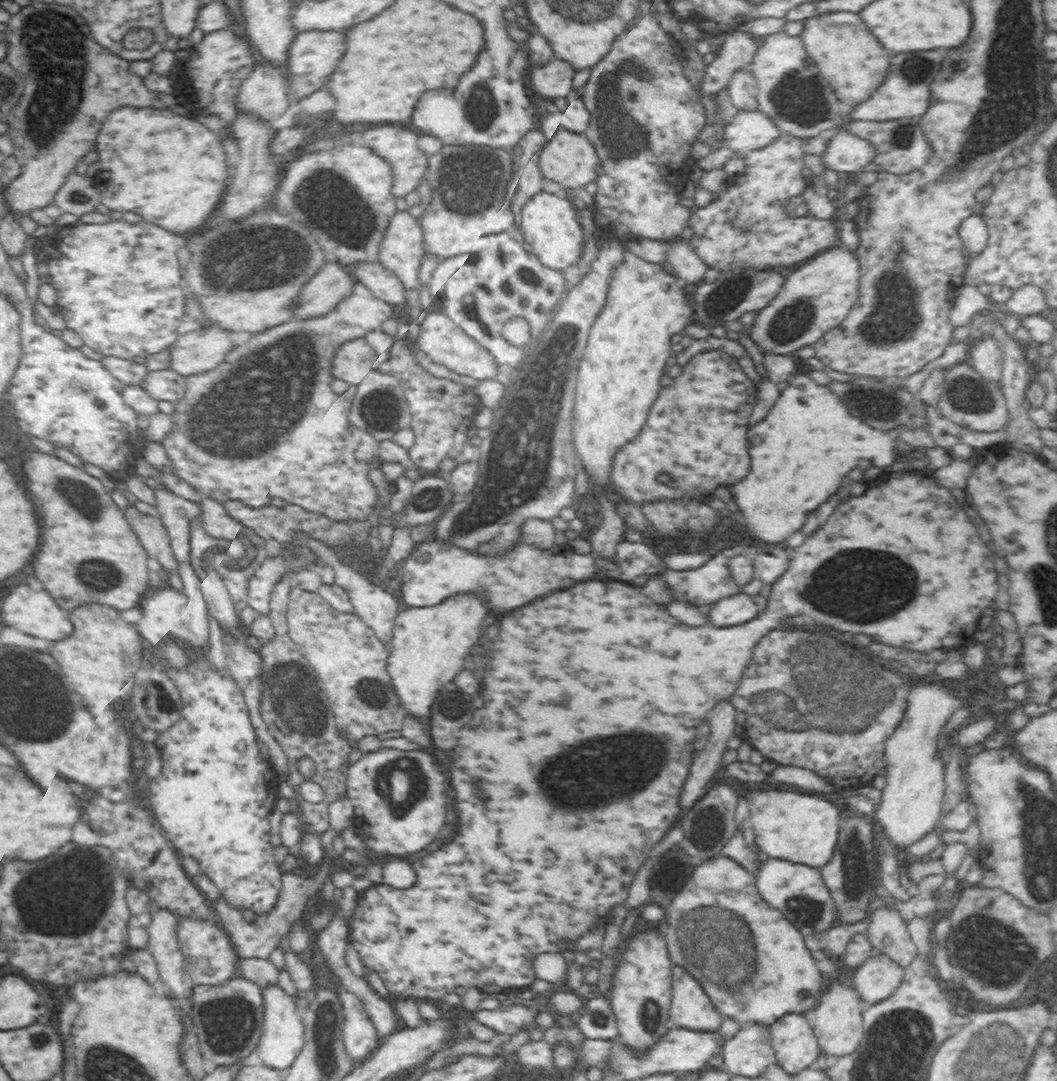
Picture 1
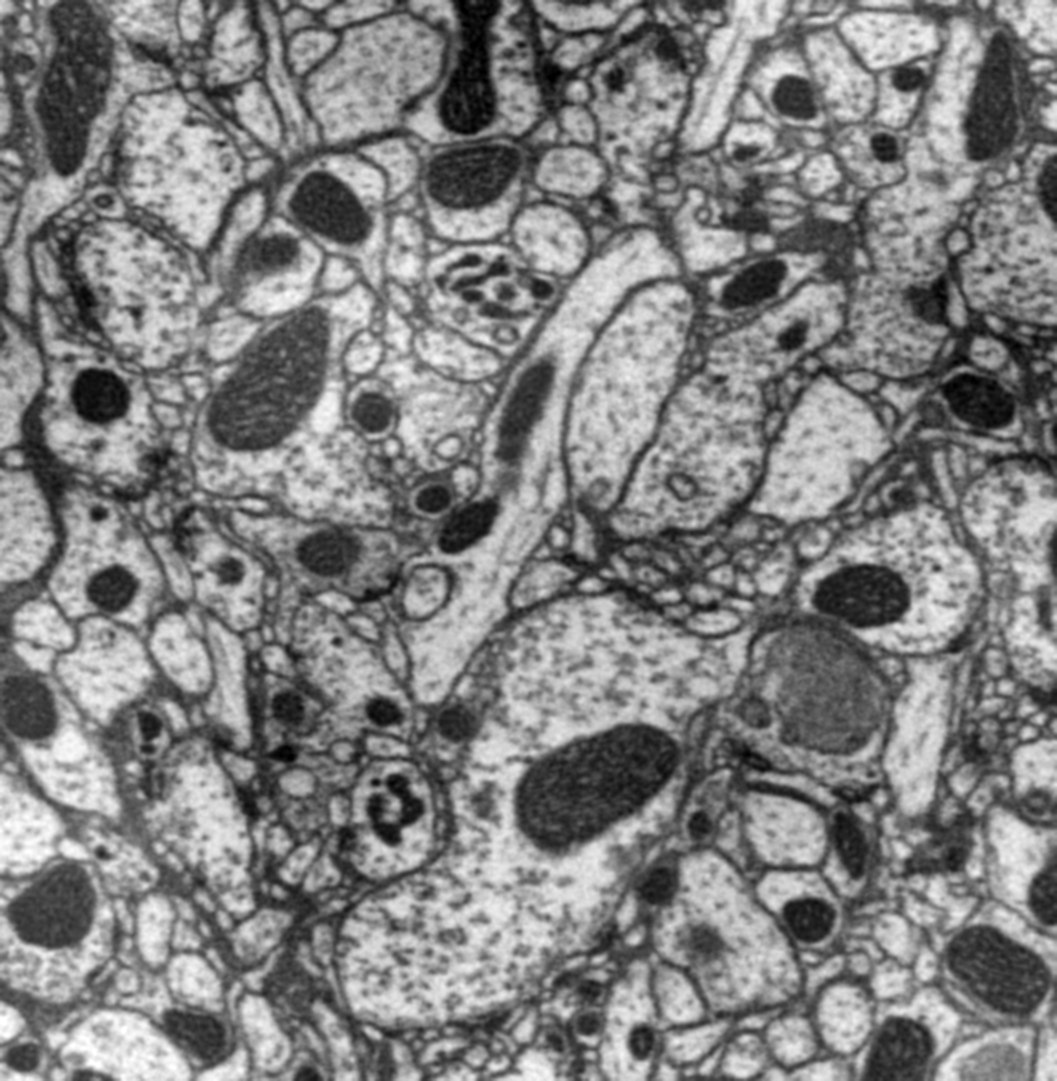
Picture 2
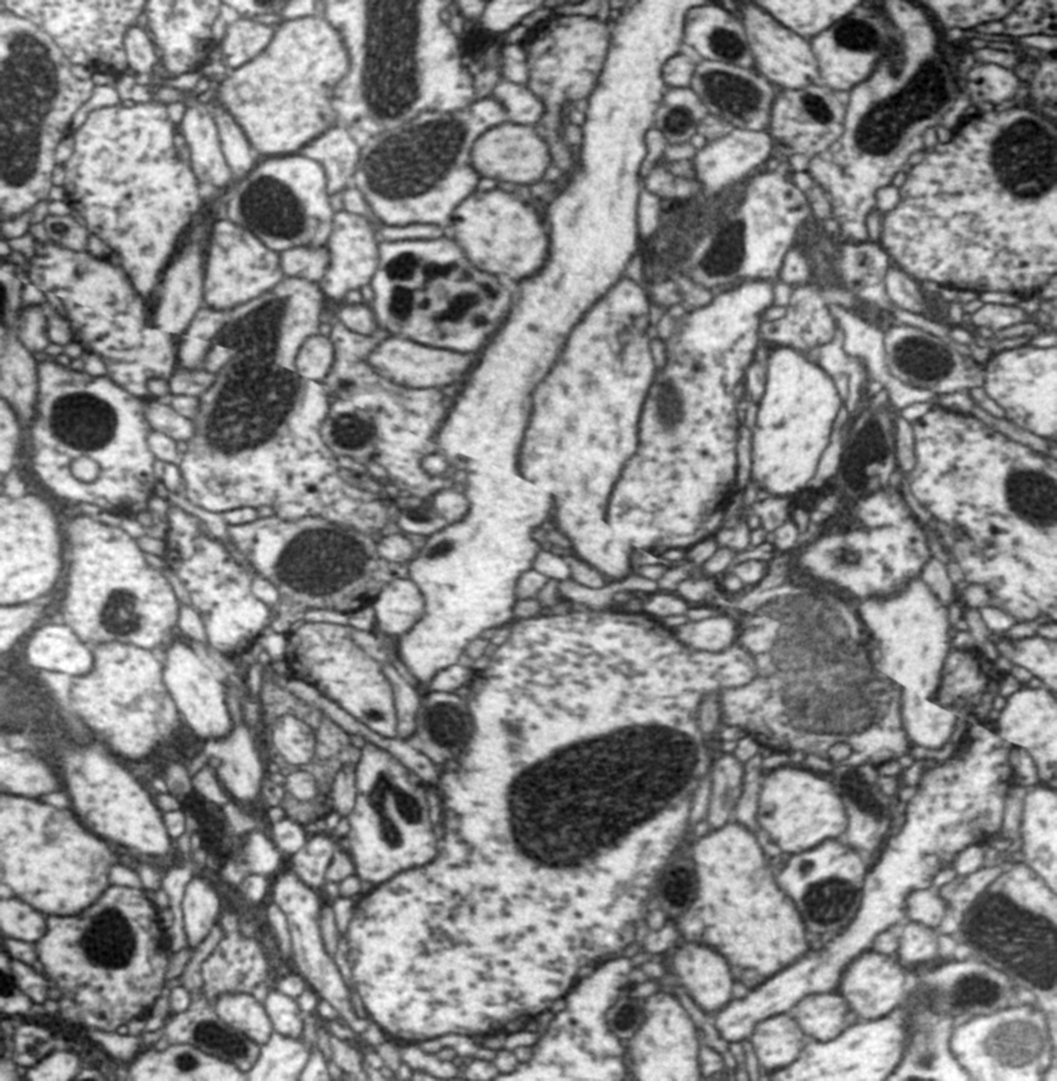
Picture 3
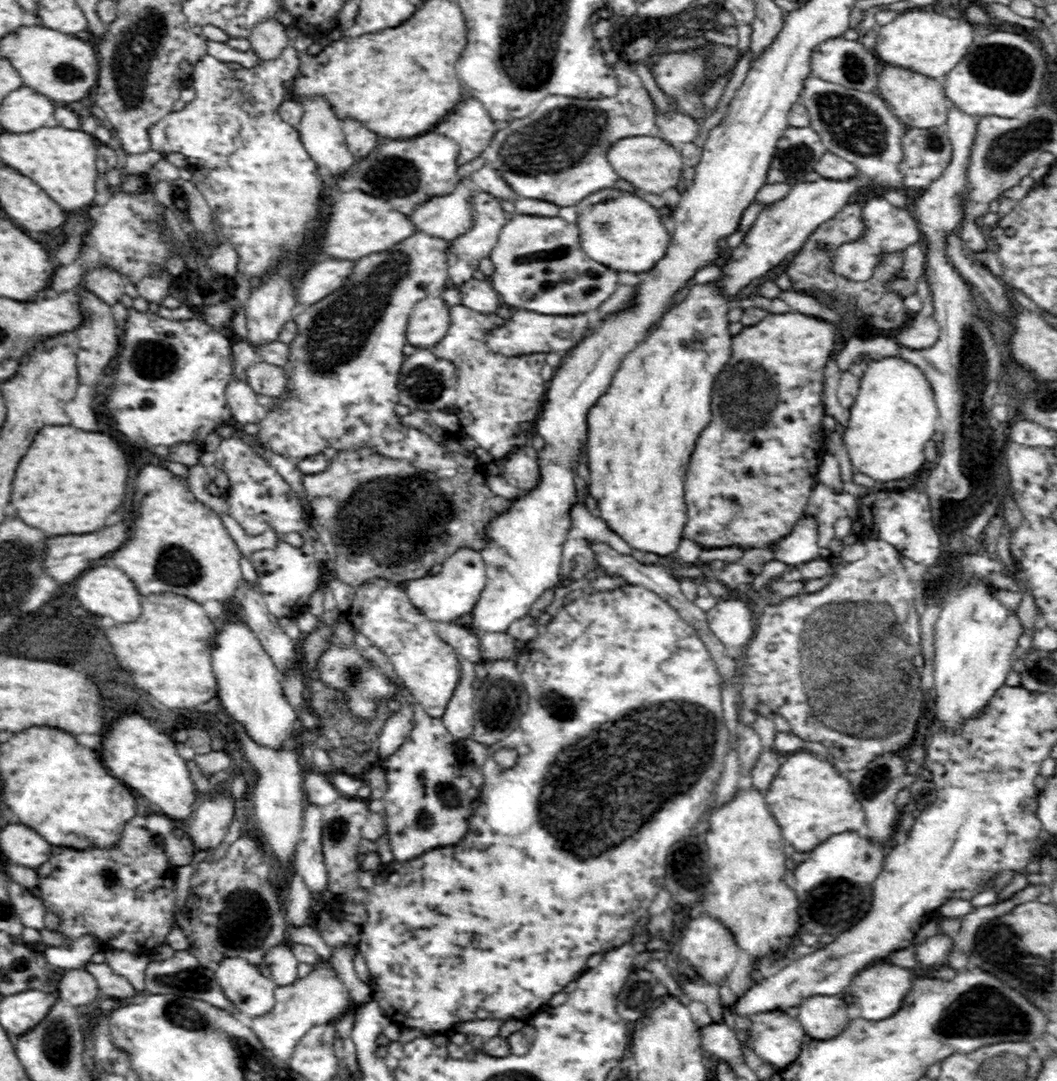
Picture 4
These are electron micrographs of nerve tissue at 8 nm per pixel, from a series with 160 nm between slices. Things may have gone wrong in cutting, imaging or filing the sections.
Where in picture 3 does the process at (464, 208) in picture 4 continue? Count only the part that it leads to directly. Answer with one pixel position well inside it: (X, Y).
(310, 264)

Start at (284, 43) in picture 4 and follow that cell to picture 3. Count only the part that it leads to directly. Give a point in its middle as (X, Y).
(140, 52)

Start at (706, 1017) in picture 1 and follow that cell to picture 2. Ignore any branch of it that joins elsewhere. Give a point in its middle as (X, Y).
(679, 1005)

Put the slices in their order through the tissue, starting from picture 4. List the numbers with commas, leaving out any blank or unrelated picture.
4, 3, 2, 1

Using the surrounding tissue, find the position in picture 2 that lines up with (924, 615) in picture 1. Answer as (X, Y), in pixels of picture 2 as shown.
(920, 635)

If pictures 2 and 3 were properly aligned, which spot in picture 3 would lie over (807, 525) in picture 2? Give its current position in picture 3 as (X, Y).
(780, 513)

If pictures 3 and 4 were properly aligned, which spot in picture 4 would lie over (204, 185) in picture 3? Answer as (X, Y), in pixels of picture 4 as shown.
(322, 153)

